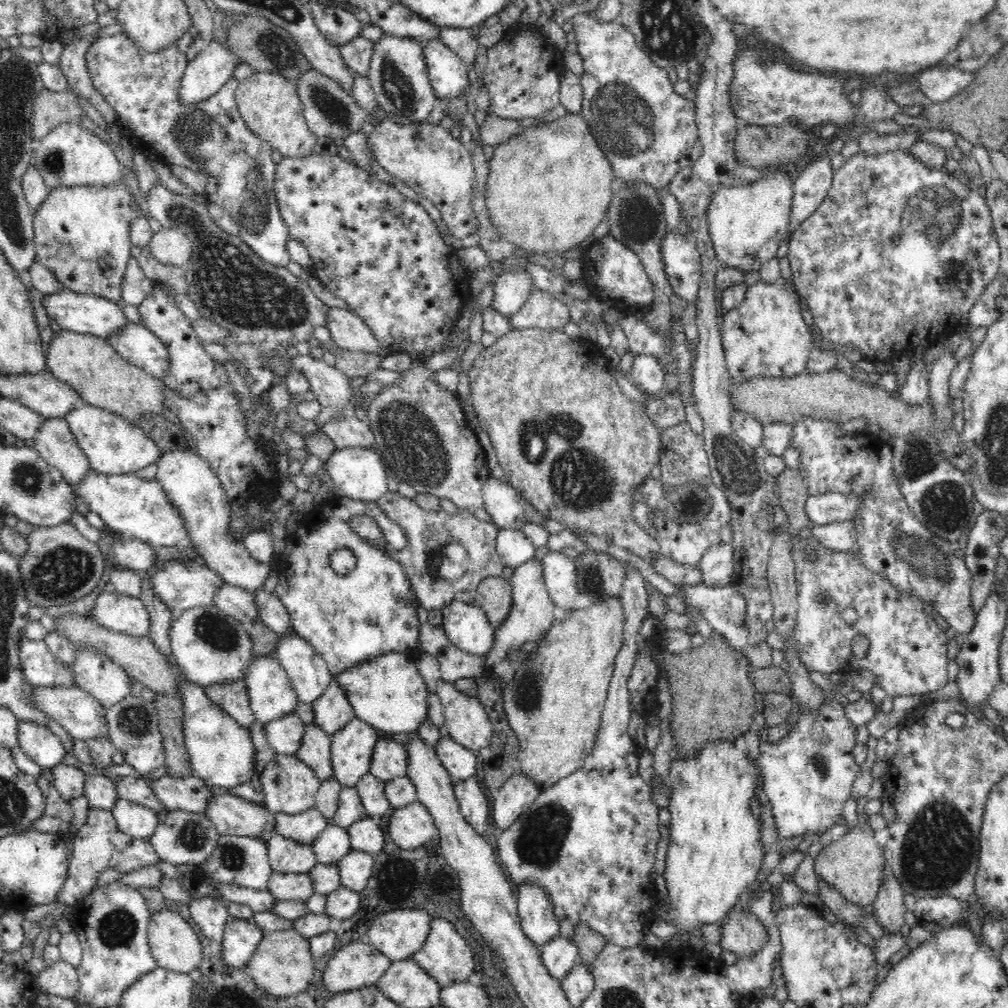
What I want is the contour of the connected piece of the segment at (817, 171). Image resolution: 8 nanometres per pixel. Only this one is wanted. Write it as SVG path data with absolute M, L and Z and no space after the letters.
M828 157L812 161L802 173L794 177L794 194L791 206L789 230L795 230L808 220L809 216L814 214L814 211L824 202L826 195L831 190L834 172Z

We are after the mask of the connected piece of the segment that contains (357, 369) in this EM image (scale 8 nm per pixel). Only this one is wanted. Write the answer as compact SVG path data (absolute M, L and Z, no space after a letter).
M334 348L333 352L335 354L335 367L350 378L365 377L380 368L382 358L378 353L351 351L342 348Z

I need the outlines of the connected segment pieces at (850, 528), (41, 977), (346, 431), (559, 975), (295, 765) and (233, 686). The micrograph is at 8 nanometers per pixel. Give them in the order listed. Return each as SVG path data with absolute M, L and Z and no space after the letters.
M850 520L826 524L824 526L811 526L812 536L826 548L838 552L855 551L856 529Z
M62 959L46 965L39 972L37 981L41 991L50 996L54 994L72 1000L80 988L77 969Z
M351 414L340 420L324 423L320 430L332 439L336 449L348 447L372 448L375 441L372 429Z
M558 935L550 942L542 944L540 949L543 965L556 980L561 981L579 962L578 947L573 943L573 939Z
M278 754L264 767L259 774L264 791L264 805L273 814L286 813L298 814L314 807L315 796L321 785L321 780L316 773L304 764L295 754Z
M236 679L232 682L211 684L204 687L210 700L228 713L229 716L241 726L249 729L256 717L250 708L247 686L244 679Z

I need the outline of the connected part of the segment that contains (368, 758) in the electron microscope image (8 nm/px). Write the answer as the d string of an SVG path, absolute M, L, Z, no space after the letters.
M354 718L331 736L333 778L343 787L355 786L369 772L378 742L376 731L366 722Z

